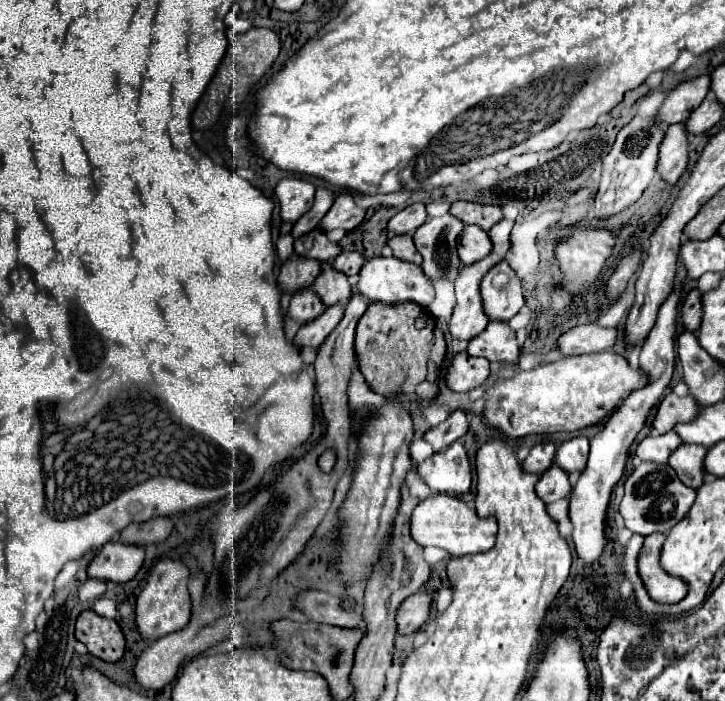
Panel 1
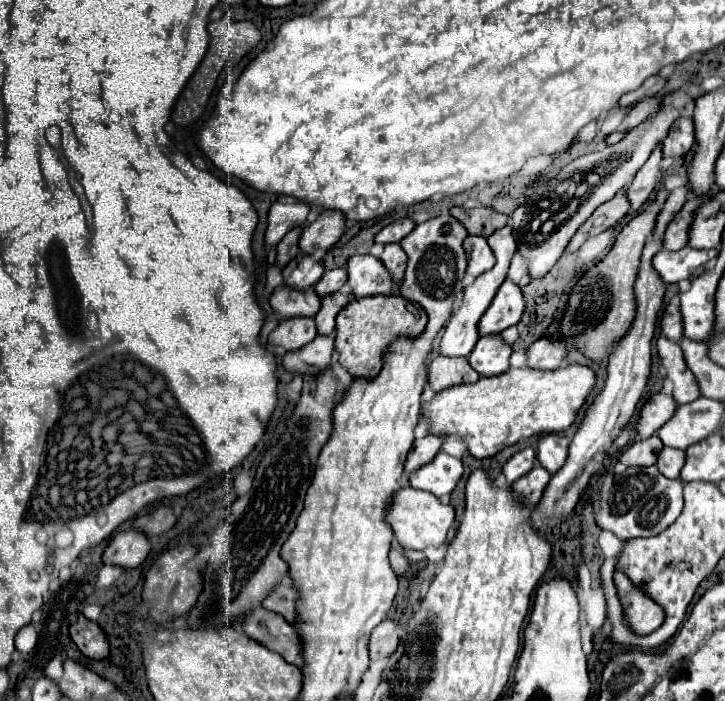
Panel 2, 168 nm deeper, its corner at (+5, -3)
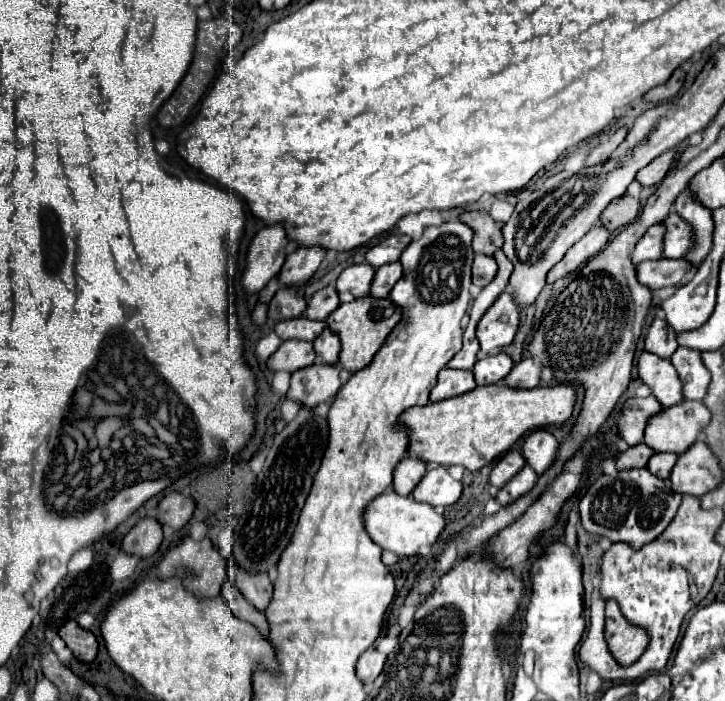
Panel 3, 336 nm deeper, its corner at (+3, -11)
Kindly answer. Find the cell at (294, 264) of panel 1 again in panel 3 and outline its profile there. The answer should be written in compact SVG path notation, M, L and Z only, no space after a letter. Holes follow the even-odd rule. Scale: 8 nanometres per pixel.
M298 316L298 318L290 318L290 320L280 320L274 330L282 340L314 342L314 338L324 330L324 326L326 326L326 322L322 322L322 320L310 320L306 316Z

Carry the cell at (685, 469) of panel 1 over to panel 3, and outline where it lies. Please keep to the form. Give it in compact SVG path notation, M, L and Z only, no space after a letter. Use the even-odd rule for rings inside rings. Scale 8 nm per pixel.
M654 454L654 458L650 458L650 464L646 466L654 476L658 476L658 478L662 478L662 480L670 480L670 474L672 474L672 468L674 468L674 464L676 464L676 460L678 460L678 456L674 456L674 454Z

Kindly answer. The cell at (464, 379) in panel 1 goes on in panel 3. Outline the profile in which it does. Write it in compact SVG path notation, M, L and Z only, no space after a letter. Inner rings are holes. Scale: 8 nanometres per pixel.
M442 368L438 374L438 384L430 394L430 402L440 402L446 398L454 398L460 394L466 394L476 388L476 380L470 370L454 370L454 368Z

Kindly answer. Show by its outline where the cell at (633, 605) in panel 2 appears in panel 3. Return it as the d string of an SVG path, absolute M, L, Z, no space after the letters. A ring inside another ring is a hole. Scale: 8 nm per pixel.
M610 598L606 602L606 640L618 664L630 666L648 648L650 634L646 632L646 628L626 620L618 602Z

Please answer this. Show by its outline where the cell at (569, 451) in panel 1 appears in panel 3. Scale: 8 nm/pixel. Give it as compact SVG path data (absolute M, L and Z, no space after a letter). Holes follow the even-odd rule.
M538 430L532 432L522 446L522 452L526 456L526 464L532 466L538 474L544 474L550 470L550 466L554 466L556 456L558 456L558 440L546 432L546 430Z

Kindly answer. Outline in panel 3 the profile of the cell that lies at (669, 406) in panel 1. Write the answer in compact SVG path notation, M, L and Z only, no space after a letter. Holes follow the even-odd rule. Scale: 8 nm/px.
M654 396L648 398L630 398L624 404L622 416L618 420L618 432L620 436L630 444L642 444L644 442L644 428L648 424L648 420L656 414L662 412L662 404L658 404L658 400Z

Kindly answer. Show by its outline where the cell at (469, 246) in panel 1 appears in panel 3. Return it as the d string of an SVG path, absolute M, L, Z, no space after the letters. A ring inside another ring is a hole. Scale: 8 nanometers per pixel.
M476 254L474 264L472 264L472 284L478 288L484 288L486 284L490 284L496 276L496 260L492 256L486 254Z

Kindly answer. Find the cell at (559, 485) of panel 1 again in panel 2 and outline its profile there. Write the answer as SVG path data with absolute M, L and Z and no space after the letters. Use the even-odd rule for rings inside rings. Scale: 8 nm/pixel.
M536 464L536 468L532 468L532 472L528 472L528 476L522 476L514 484L510 484L510 488L514 494L520 496L524 506L536 506L542 498L542 492L544 492L548 480L550 480L548 470L544 470L540 464Z

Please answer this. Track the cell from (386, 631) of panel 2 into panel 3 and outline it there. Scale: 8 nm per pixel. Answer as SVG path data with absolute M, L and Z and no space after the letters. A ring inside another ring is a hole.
M368 648L356 664L356 672L358 672L360 680L366 684L372 684L378 678L378 674L382 672L384 662L386 662L386 654L378 652L376 648Z

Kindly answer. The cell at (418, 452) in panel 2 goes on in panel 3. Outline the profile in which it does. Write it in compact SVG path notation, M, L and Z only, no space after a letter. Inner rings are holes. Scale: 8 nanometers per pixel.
M406 456L406 458L402 458L402 464L398 464L398 468L394 470L392 488L398 494L408 496L408 494L412 494L412 490L416 488L416 484L422 480L424 474L426 474L426 462Z

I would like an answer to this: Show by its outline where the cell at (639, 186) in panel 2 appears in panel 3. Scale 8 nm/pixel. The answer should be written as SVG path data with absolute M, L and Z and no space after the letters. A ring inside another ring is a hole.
M640 182L630 184L626 196L620 196L618 200L610 202L606 212L602 214L602 224L606 224L606 228L612 228L612 232L616 232L618 228L628 226L632 220L636 220L640 212L640 192L642 192Z

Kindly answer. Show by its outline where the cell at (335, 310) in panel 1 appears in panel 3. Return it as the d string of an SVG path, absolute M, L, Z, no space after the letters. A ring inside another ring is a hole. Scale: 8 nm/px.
M316 362L310 368L300 368L292 374L286 396L306 406L318 406L334 396L340 388L342 380L338 366Z

